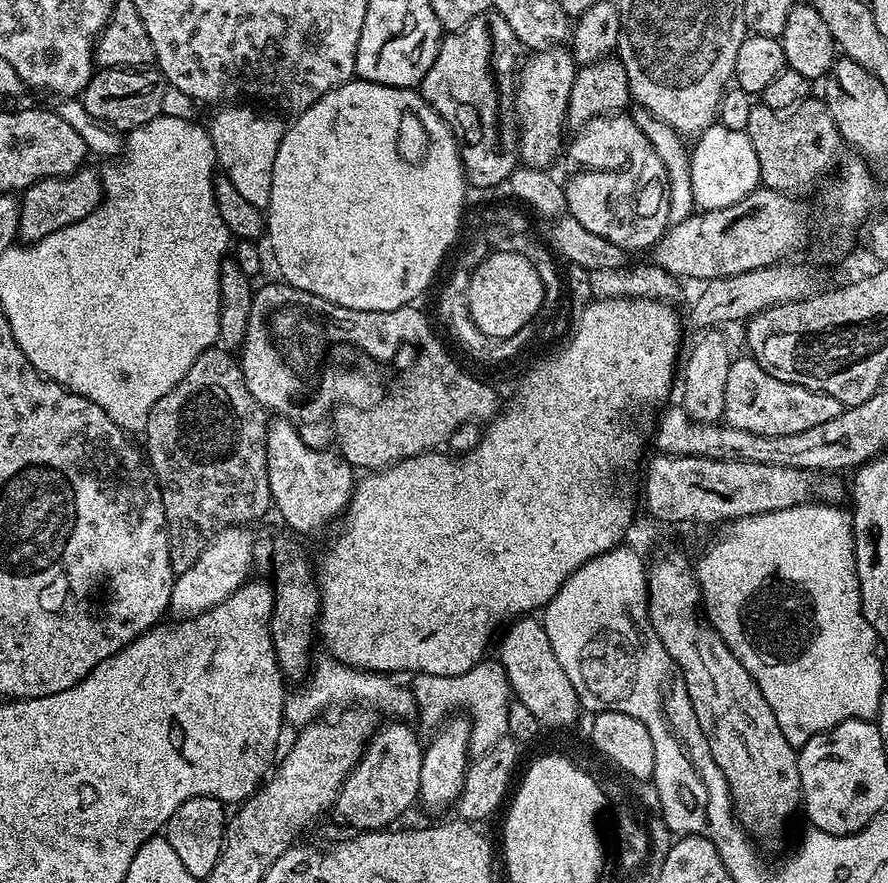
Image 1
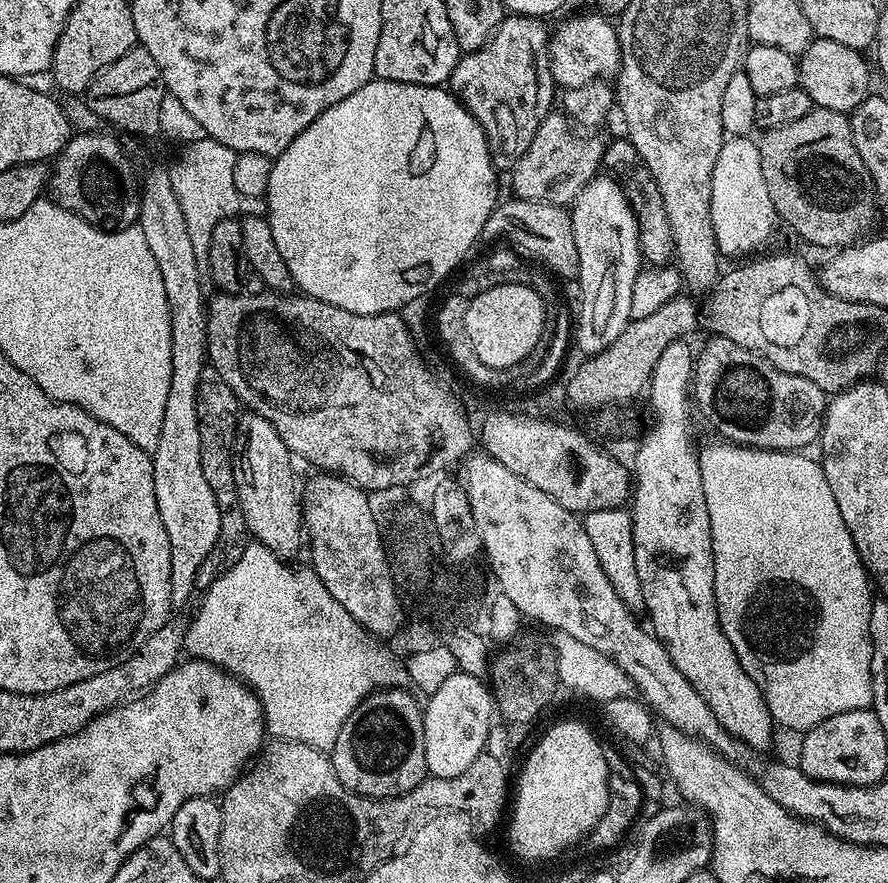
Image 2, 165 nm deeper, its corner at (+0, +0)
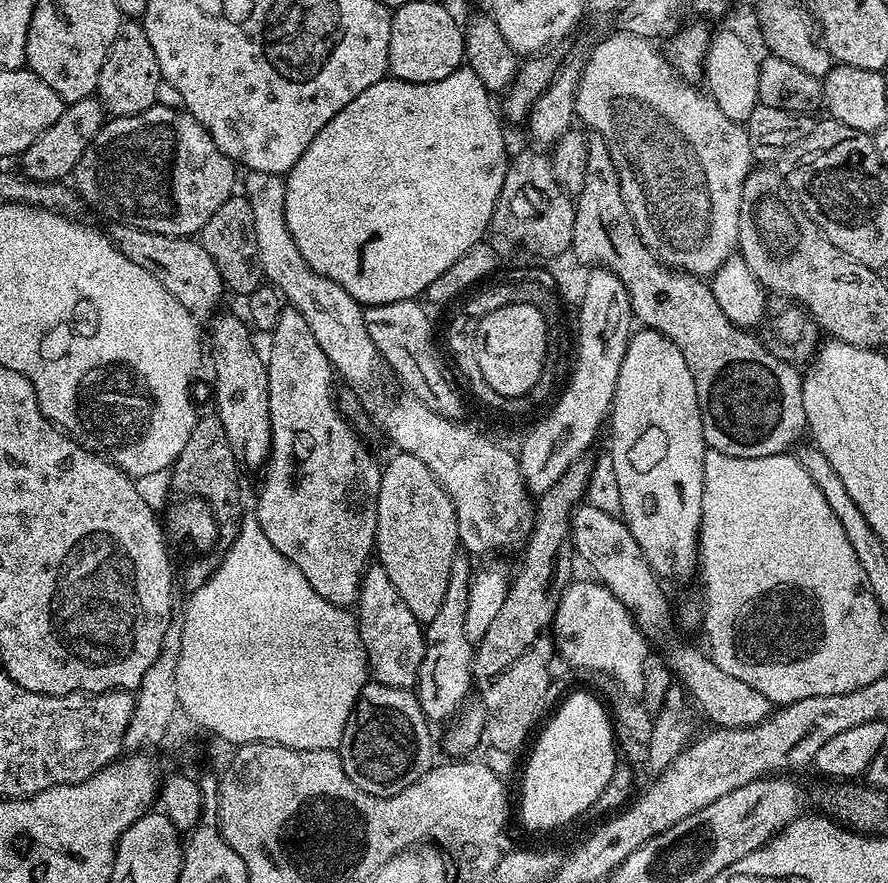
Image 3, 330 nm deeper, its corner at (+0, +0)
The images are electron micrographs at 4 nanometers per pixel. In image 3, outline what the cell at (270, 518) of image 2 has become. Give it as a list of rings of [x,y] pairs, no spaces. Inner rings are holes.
[[[222,316],[213,319],[210,324],[212,327],[212,368],[216,371],[214,412],[220,417],[222,430],[226,430],[226,438],[230,438],[237,461],[245,469],[260,470],[265,467],[268,451],[272,448],[268,365],[262,359],[261,353],[259,356],[255,346],[252,345],[253,333],[249,325],[243,319],[240,321],[236,316]]]

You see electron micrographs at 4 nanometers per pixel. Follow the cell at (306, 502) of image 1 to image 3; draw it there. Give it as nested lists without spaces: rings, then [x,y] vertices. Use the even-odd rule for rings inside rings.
[[[378,562],[369,563],[360,578],[359,608],[360,637],[368,655],[371,679],[386,686],[415,689],[424,657],[424,628],[418,618],[410,614],[410,609],[406,607],[406,602],[402,602],[394,582],[390,582],[386,570]]]

